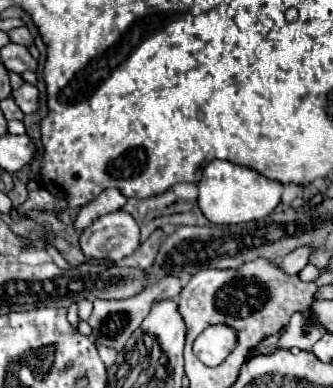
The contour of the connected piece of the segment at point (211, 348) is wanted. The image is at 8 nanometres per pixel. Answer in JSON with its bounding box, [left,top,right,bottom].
[193,324,237,364]

